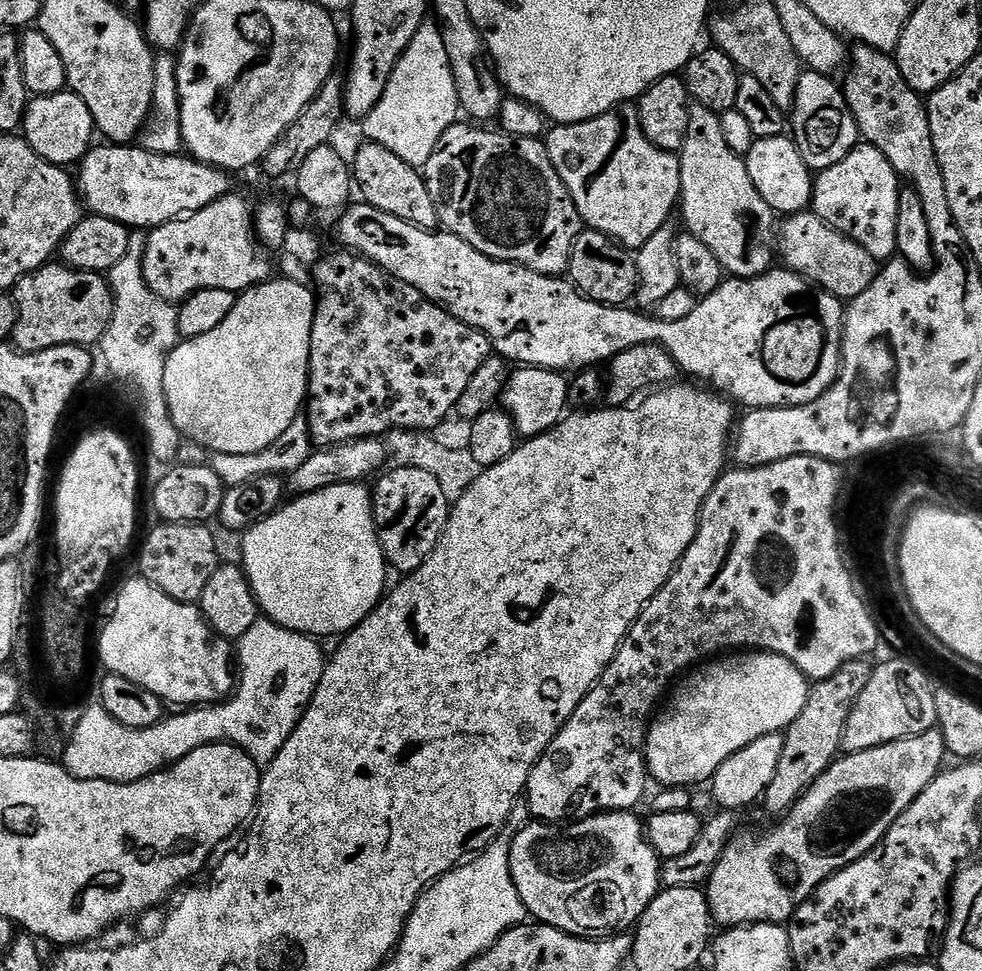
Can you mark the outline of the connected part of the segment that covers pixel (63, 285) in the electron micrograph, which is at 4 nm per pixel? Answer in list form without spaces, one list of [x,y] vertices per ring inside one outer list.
[[[49,262],[16,282],[14,299],[18,322],[11,343],[21,352],[41,352],[54,346],[99,345],[112,321],[114,298],[107,275],[69,268],[63,262]]]

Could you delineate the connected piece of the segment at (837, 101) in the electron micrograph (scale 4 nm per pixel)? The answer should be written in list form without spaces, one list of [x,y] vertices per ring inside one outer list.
[[[805,71],[798,82],[796,100],[790,113],[790,136],[809,168],[819,170],[842,162],[858,144],[854,114],[848,109],[841,85],[833,77]]]

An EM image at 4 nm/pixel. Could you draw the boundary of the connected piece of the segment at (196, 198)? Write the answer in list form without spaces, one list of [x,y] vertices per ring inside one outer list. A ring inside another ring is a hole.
[[[112,144],[108,148],[93,147],[86,153],[78,165],[78,191],[82,204],[91,215],[102,218],[114,218],[114,222],[122,222],[130,230],[151,230],[171,220],[178,220],[190,212],[197,212],[210,202],[229,195],[233,191],[233,177],[222,168],[215,168],[194,160],[187,154],[167,156],[157,152],[147,152],[142,146],[125,146]]]

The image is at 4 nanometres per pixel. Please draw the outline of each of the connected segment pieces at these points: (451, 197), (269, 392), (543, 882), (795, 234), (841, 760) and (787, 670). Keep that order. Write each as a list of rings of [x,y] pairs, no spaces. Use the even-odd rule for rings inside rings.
[[[451,124],[438,138],[430,162],[422,169],[443,231],[470,242],[474,250],[495,260],[508,260],[543,276],[563,277],[568,270],[572,243],[580,237],[582,221],[562,178],[558,178],[558,170],[554,170],[554,162],[550,162],[547,143],[543,139],[508,136],[502,130],[483,132],[483,127],[468,124]]]
[[[269,278],[263,284],[253,284],[247,292],[237,295],[234,310],[226,314],[226,322],[222,326],[214,326],[210,334],[202,334],[185,339],[177,343],[176,347],[168,353],[166,362],[166,378],[164,379],[164,393],[166,402],[170,406],[170,418],[174,426],[178,426],[181,437],[185,441],[193,440],[204,448],[209,448],[209,453],[215,454],[258,454],[258,450],[266,450],[270,442],[275,442],[302,412],[306,404],[308,394],[308,359],[310,358],[310,338],[314,326],[314,314],[316,313],[316,294],[309,285],[299,284],[287,278]]]
[[[635,811],[599,812],[596,816],[588,816],[584,820],[577,820],[575,822],[565,822],[562,824],[529,822],[525,824],[524,829],[516,835],[512,843],[512,849],[510,850],[510,874],[514,878],[514,886],[518,886],[518,894],[526,906],[529,917],[533,921],[549,924],[558,930],[568,932],[571,936],[585,936],[588,940],[600,940],[603,936],[624,934],[635,926],[640,920],[642,913],[646,910],[646,906],[650,906],[650,902],[662,888],[660,878],[662,861],[660,855],[656,853],[654,846],[648,840],[645,821],[643,819],[639,820],[636,815]]]
[[[811,210],[793,212],[783,217],[778,228],[778,248],[782,253],[783,267],[824,289],[842,302],[850,302],[874,282],[878,261],[858,242],[834,230]]]
[[[939,727],[920,736],[841,755],[800,795],[796,805],[784,813],[777,823],[781,824],[773,832],[764,832],[760,837],[733,836],[706,881],[713,921],[724,930],[744,924],[787,925],[798,906],[802,906],[822,882],[847,864],[853,864],[857,856],[864,856],[878,846],[886,830],[894,826],[898,814],[940,775],[944,756],[944,736]],[[819,836],[856,841],[852,852],[819,856],[812,849],[812,840]]]
[[[744,650],[739,654],[728,654],[689,671],[675,685],[676,693],[674,688],[671,693],[672,701],[670,696],[663,705],[664,713],[662,708],[659,715],[651,721],[644,746],[644,759],[648,761],[649,777],[655,783],[657,780],[665,789],[688,790],[691,789],[691,784],[707,785],[718,770],[718,766],[722,766],[722,762],[726,762],[730,754],[742,750],[742,746],[750,746],[754,738],[787,730],[794,722],[794,718],[802,714],[802,706],[806,706],[809,687],[808,677],[802,675],[798,666],[794,666],[794,662],[763,650]]]

